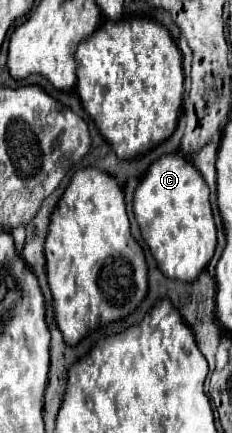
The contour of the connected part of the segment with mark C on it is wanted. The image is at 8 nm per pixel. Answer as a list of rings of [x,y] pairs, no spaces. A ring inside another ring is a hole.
[[[162,155],[146,171],[134,191],[134,217],[150,247],[158,269],[178,281],[194,281],[216,249],[216,225],[210,209],[210,191],[200,171],[184,155]]]

